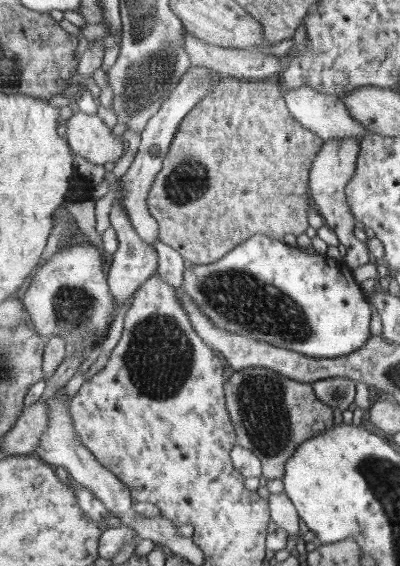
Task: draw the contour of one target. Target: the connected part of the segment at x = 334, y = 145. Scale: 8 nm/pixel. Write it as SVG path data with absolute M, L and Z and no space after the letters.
M333 138L324 142L322 149L314 160L310 172L310 197L317 212L325 219L325 225L329 227L338 238L338 241L346 247L344 261L351 269L364 264L373 263L369 246L366 242L357 240L355 236L355 221L347 197L347 186L350 185L355 172L358 169L358 158L362 148L362 142L357 138Z

